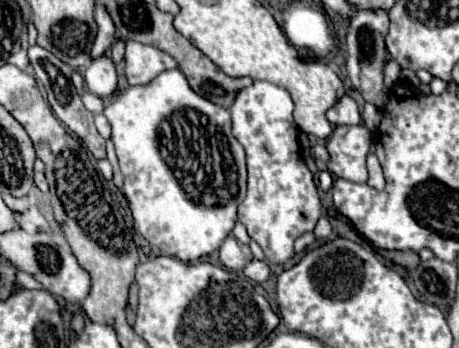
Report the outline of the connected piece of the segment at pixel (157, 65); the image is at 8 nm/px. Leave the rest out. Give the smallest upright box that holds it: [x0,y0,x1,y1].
[125,39,177,85]

